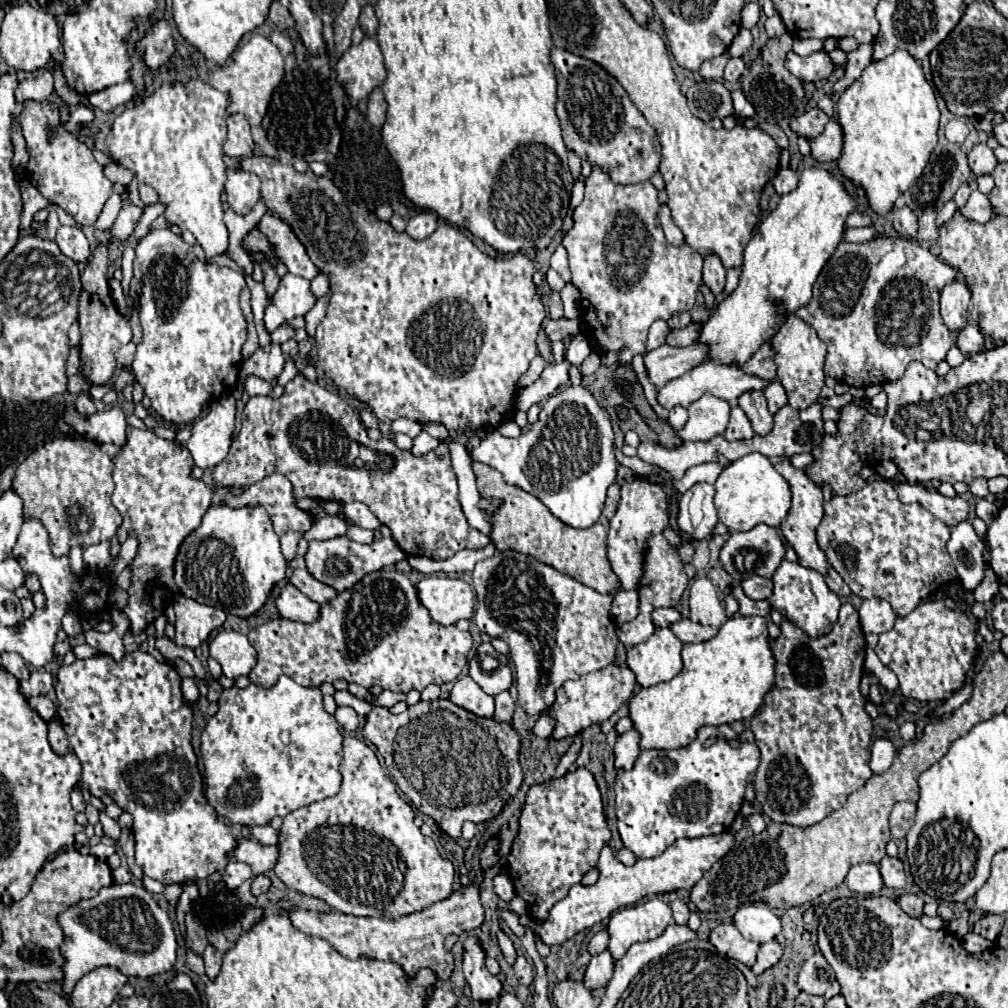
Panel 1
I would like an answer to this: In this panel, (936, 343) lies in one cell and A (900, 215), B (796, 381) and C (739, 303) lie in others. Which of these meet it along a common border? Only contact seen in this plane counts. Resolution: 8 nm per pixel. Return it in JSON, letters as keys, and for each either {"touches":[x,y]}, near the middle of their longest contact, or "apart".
{"A":{"touches":[904,237]},"B":{"touches":[818,336]},"C":{"touches":[818,275]}}

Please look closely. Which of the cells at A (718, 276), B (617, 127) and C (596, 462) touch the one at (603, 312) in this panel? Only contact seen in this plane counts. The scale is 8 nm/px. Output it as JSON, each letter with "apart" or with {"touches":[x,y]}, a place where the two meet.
{"A":{"touches":[702,271]},"B":{"touches":[617,182]},"C":{"touches":[590,340]}}

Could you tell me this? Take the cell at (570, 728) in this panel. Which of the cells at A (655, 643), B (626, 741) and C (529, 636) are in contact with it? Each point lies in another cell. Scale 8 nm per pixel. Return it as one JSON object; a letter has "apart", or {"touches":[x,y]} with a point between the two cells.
{"A":{"touches":[631,670]},"B":"apart","C":{"touches":[577,678]}}

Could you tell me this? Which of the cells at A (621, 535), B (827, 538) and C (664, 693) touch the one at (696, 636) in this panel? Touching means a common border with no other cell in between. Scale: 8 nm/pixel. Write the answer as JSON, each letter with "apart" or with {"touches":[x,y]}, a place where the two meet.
{"A":"apart","B":"apart","C":{"touches":[703,640]}}

